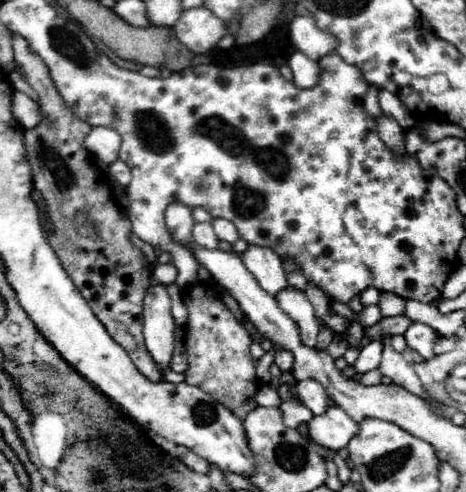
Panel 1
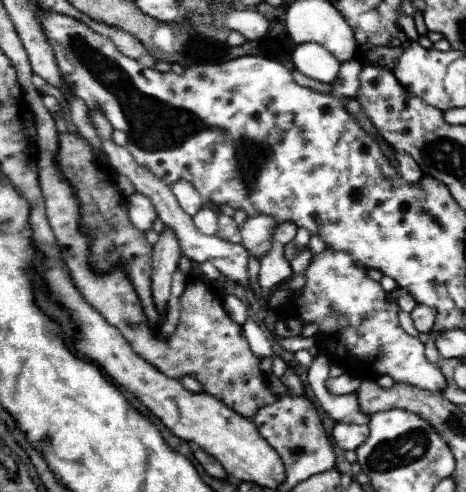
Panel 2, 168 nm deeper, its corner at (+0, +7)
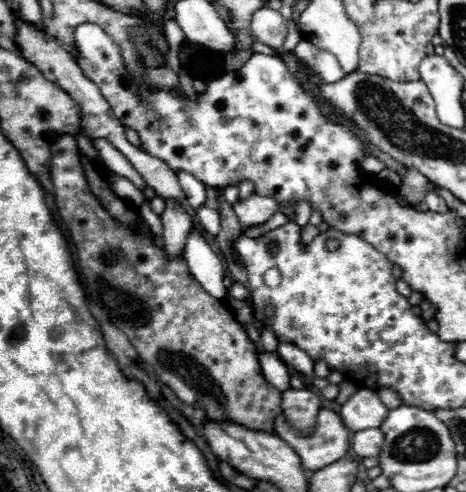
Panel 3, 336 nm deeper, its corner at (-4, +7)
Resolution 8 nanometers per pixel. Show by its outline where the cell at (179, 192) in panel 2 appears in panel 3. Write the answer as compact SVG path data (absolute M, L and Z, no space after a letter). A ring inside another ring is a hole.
M179 172L177 174L179 176L179 184L181 184L181 188L183 188L183 192L185 192L185 198L187 198L187 204L191 206L191 208L199 208L199 206L203 206L205 204L205 184L203 182L199 182L193 174L189 174L189 172Z

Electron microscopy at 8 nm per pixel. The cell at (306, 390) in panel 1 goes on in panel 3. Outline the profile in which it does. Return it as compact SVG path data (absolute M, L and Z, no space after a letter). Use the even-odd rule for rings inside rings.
M359 388L343 406L341 420L351 432L379 428L387 416L387 408L379 400L379 394L371 388Z

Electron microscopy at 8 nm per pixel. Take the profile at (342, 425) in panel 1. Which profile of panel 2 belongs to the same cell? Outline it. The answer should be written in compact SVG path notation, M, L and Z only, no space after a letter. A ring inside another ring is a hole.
M335 422L333 432L331 432L335 444L343 450L355 450L365 436L369 436L369 426L367 424L345 424L345 422Z

